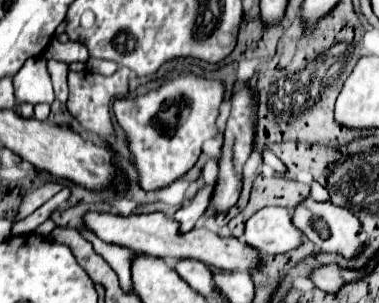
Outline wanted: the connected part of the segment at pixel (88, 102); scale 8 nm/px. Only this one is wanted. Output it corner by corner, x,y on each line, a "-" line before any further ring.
120,67
114,75
104,77
98,73
92,73
88,69
76,73
70,71
68,73
68,87
70,87
70,99
68,99
68,111
70,115
90,133
96,133
98,137
110,137
114,133
114,125
110,121
110,103
114,103
120,97
128,97
130,89
128,89
128,75
130,71
126,67

